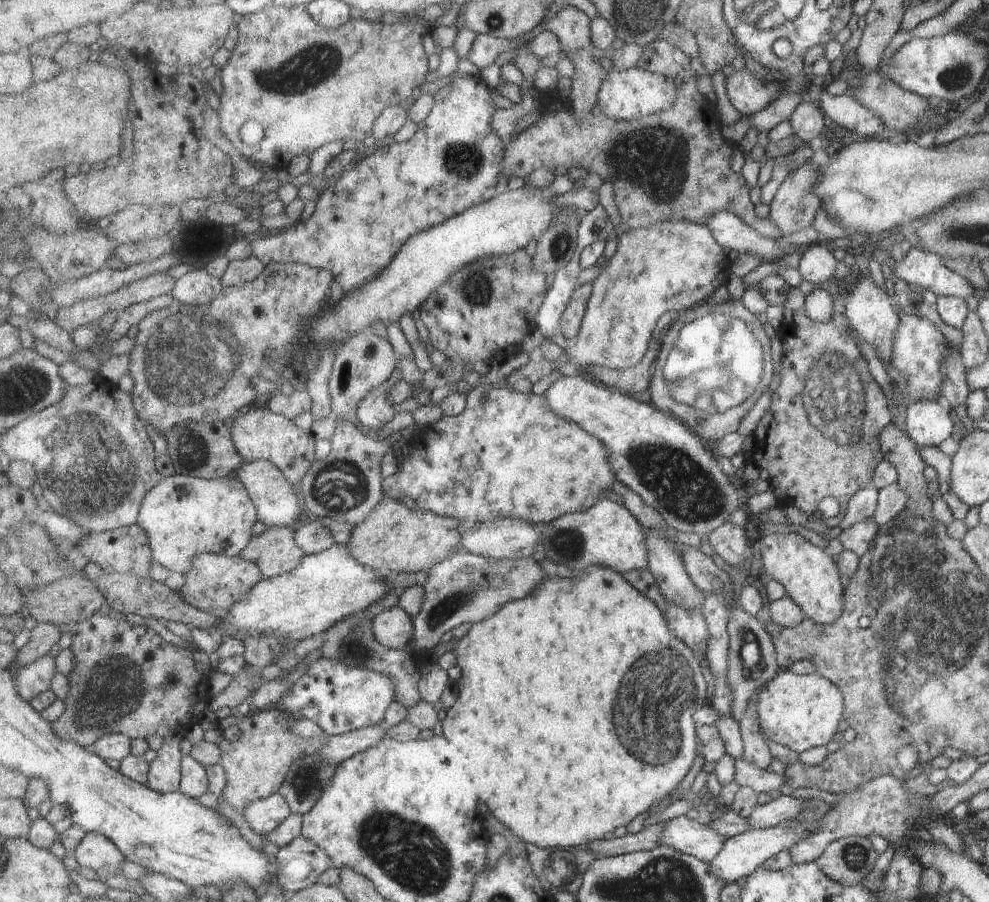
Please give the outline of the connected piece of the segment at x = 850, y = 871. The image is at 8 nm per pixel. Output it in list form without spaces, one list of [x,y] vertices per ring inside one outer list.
[[[854,835],[831,842],[815,863],[834,882],[854,886],[866,878],[878,857],[870,838]]]

